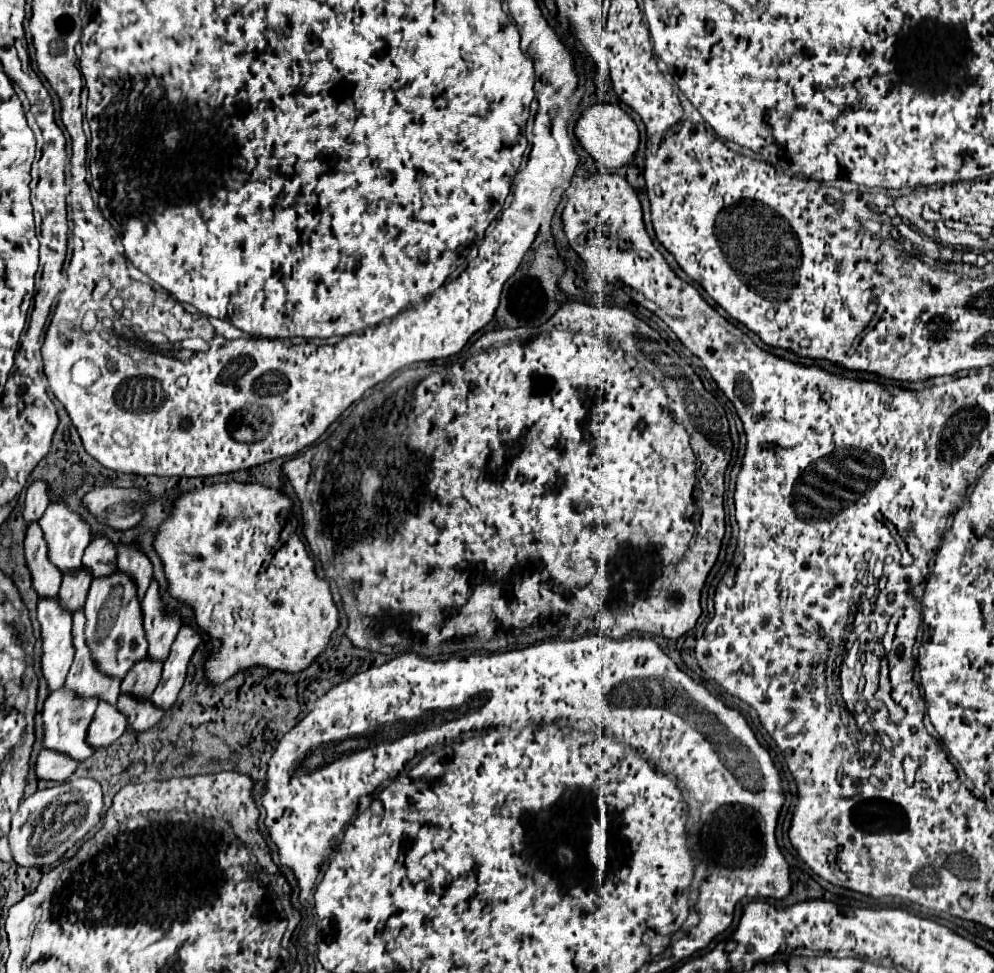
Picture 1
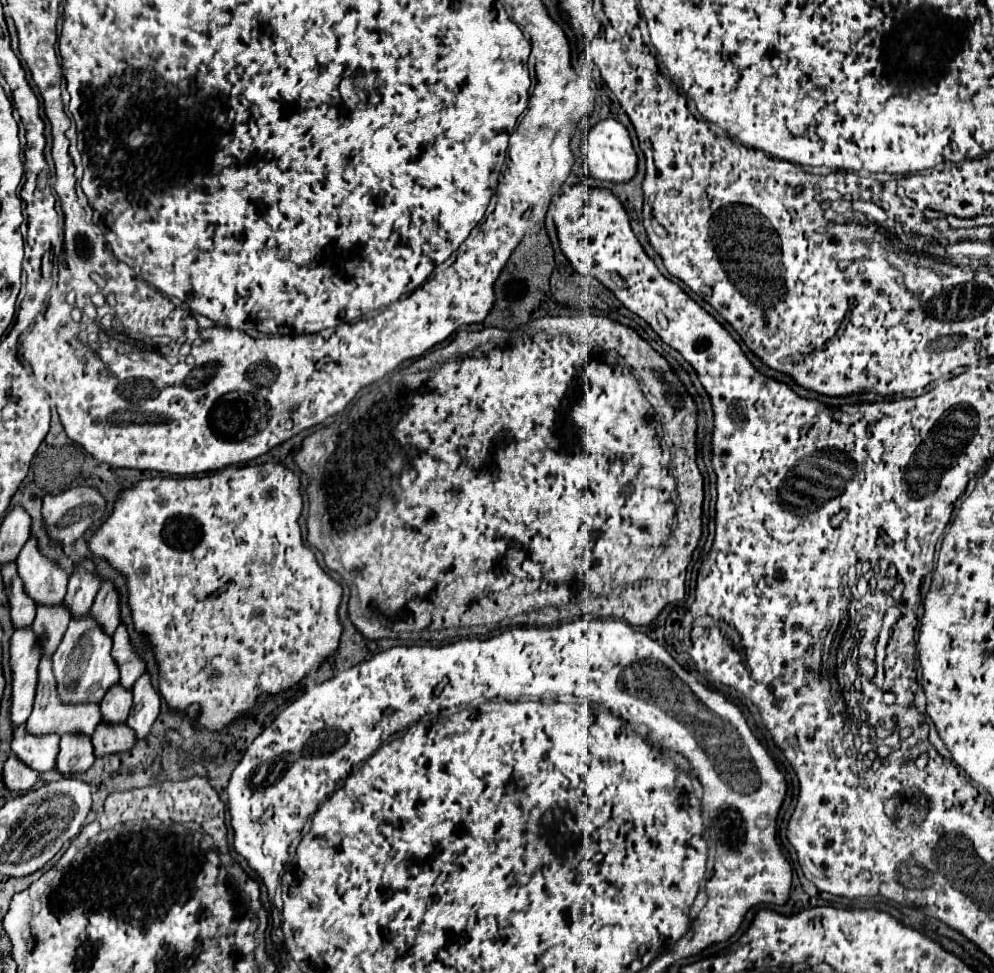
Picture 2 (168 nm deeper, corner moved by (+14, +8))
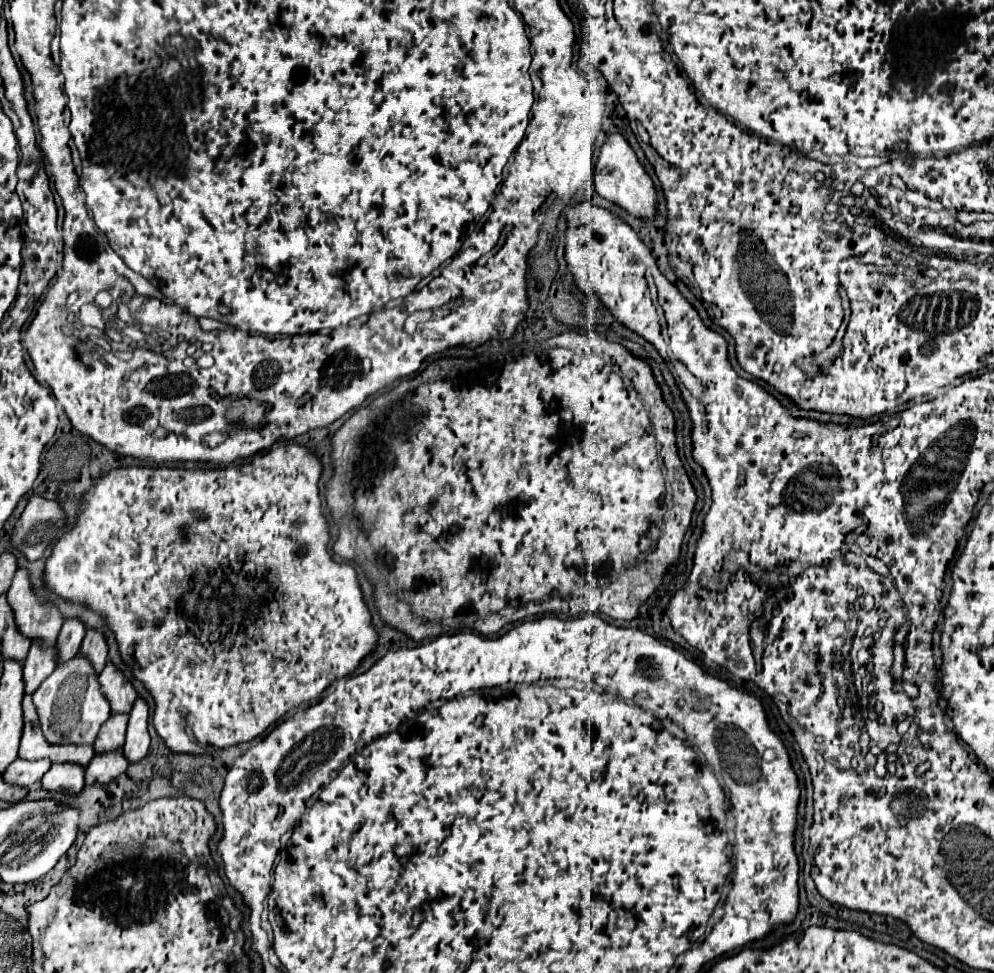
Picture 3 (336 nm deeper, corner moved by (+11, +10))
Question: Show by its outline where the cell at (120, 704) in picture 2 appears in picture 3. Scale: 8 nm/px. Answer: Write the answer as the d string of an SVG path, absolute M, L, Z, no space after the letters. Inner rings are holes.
M110 716L106 720L104 728L100 728L100 734L98 734L96 744L94 744L94 752L104 754L104 752L120 750L124 746L126 722L128 722L128 716Z

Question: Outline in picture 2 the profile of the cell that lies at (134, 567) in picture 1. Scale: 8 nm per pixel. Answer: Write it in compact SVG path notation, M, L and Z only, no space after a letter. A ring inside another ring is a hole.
M105 580L101 590L97 592L97 598L93 602L93 616L101 626L105 626L105 632L113 634L113 630L121 624L119 620L119 590L111 580Z

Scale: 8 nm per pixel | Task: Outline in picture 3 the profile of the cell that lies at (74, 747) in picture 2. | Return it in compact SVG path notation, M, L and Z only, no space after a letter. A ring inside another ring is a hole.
M52 764L40 784L46 792L68 792L76 796L84 788L84 768L76 768L76 764Z

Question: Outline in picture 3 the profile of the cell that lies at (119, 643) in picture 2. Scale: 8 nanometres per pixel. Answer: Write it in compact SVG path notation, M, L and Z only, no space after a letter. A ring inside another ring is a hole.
M112 662L106 664L98 682L100 692L106 696L110 704L110 714L130 714L138 694L134 686L124 678L124 674L118 668L114 668Z

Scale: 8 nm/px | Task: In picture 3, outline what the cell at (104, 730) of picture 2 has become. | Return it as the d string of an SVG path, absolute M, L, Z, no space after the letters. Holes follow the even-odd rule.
M122 750L110 752L108 756L94 756L92 764L86 768L84 782L86 786L108 786L112 780L116 780L124 770L128 768L128 762L124 760Z

